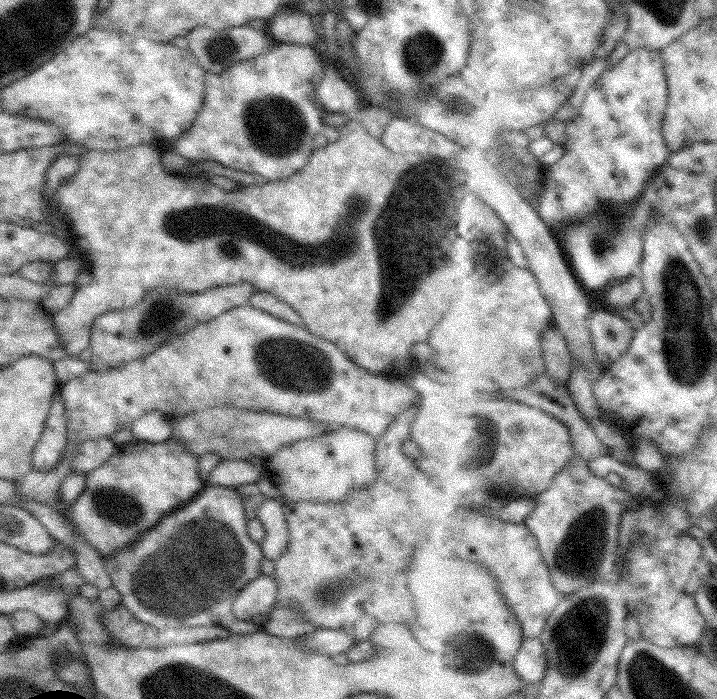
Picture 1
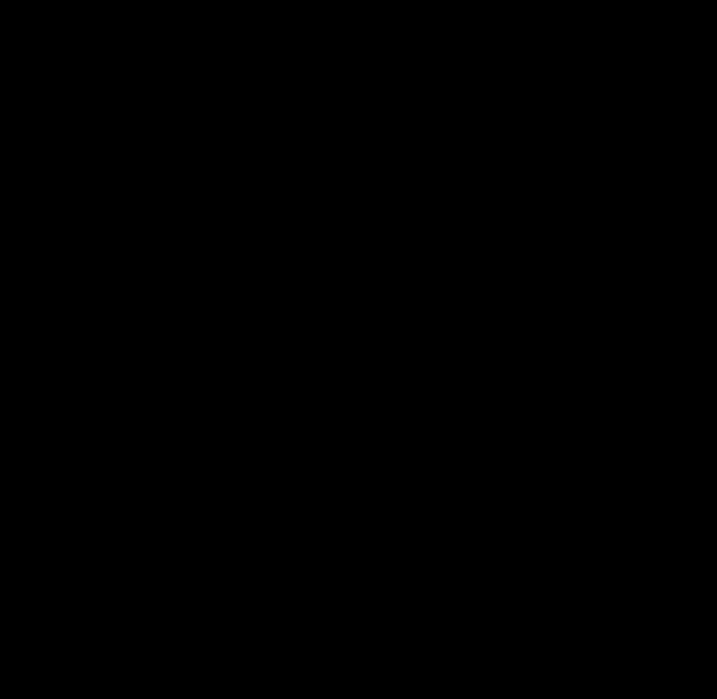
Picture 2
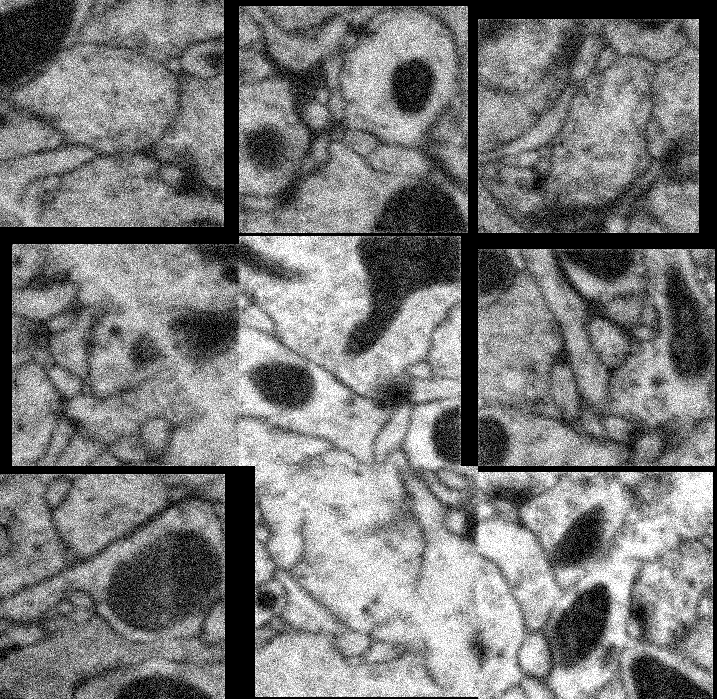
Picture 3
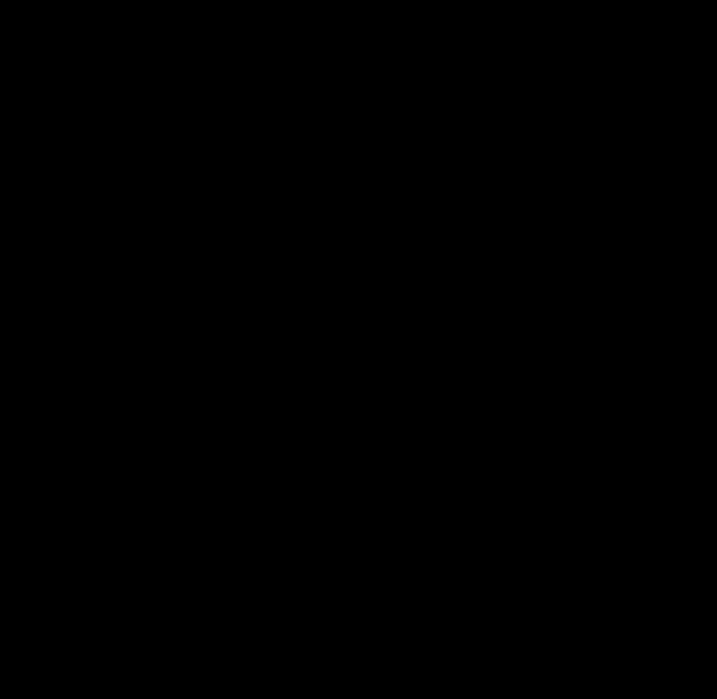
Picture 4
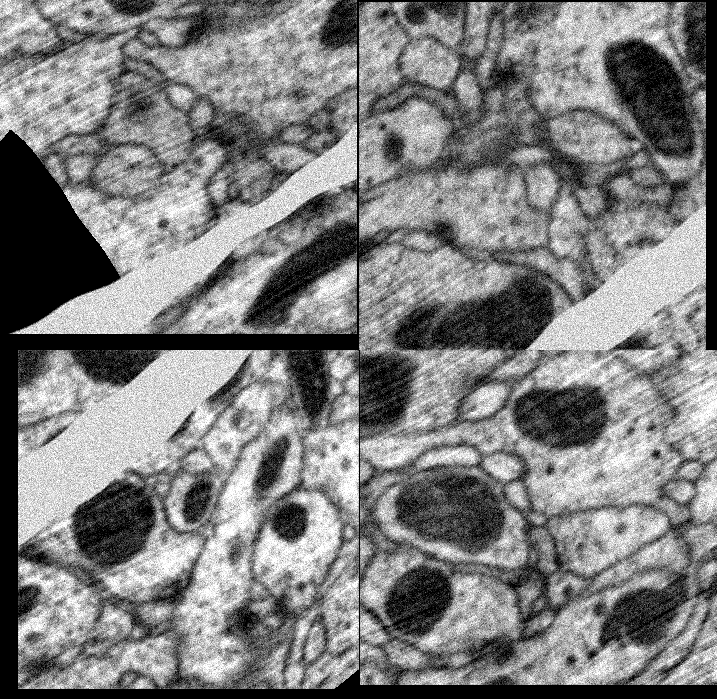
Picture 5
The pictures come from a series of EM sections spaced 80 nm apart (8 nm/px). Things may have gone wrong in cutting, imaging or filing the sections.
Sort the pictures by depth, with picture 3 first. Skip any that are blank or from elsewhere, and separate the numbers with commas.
3, 1, 5

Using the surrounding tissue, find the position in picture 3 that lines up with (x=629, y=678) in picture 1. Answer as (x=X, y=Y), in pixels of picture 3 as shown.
(x=632, y=677)

